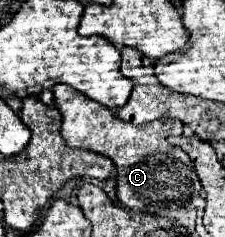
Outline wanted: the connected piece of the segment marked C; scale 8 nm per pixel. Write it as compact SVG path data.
M55 84L55 108L61 112L61 136L71 148L87 148L109 156L117 168L117 198L137 212L161 214L169 208L181 208L183 202L199 196L201 182L191 158L177 146L169 144L169 136L181 134L183 124L171 118L153 120L147 124L129 124L119 120L107 106L83 96L71 86Z

